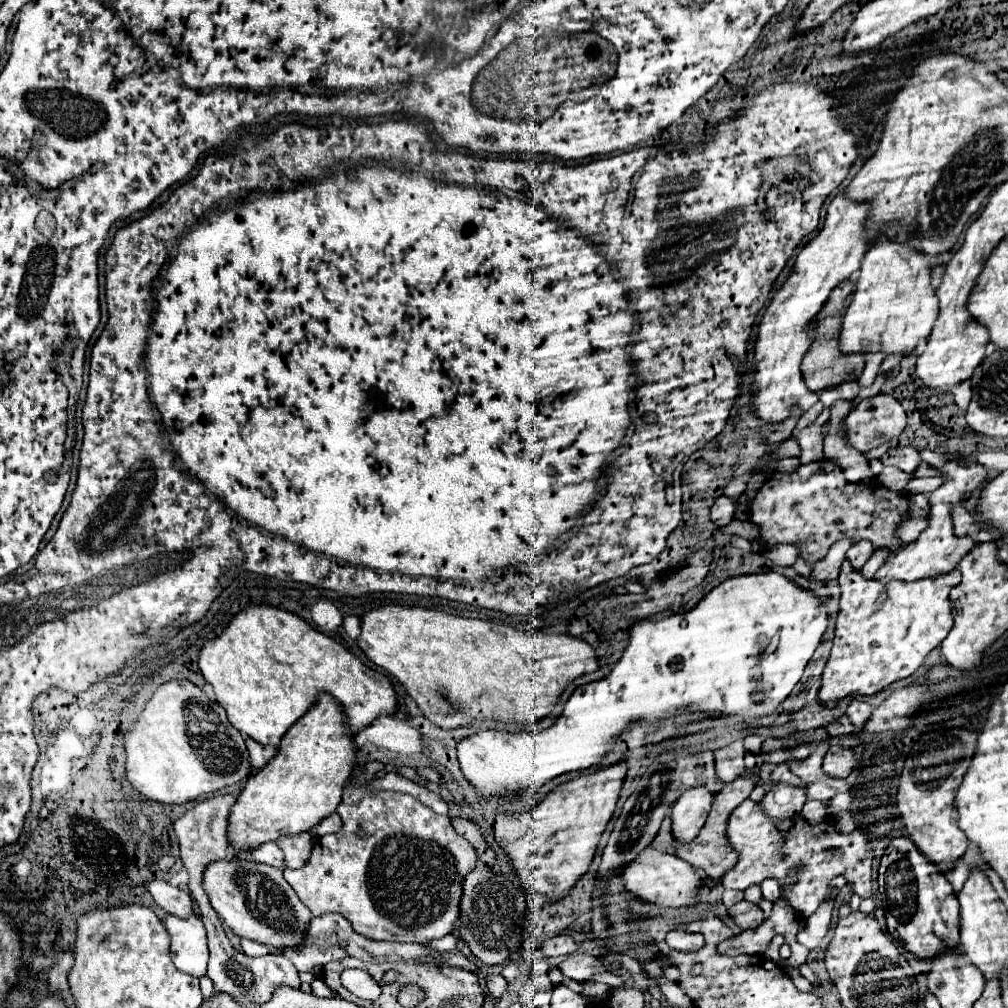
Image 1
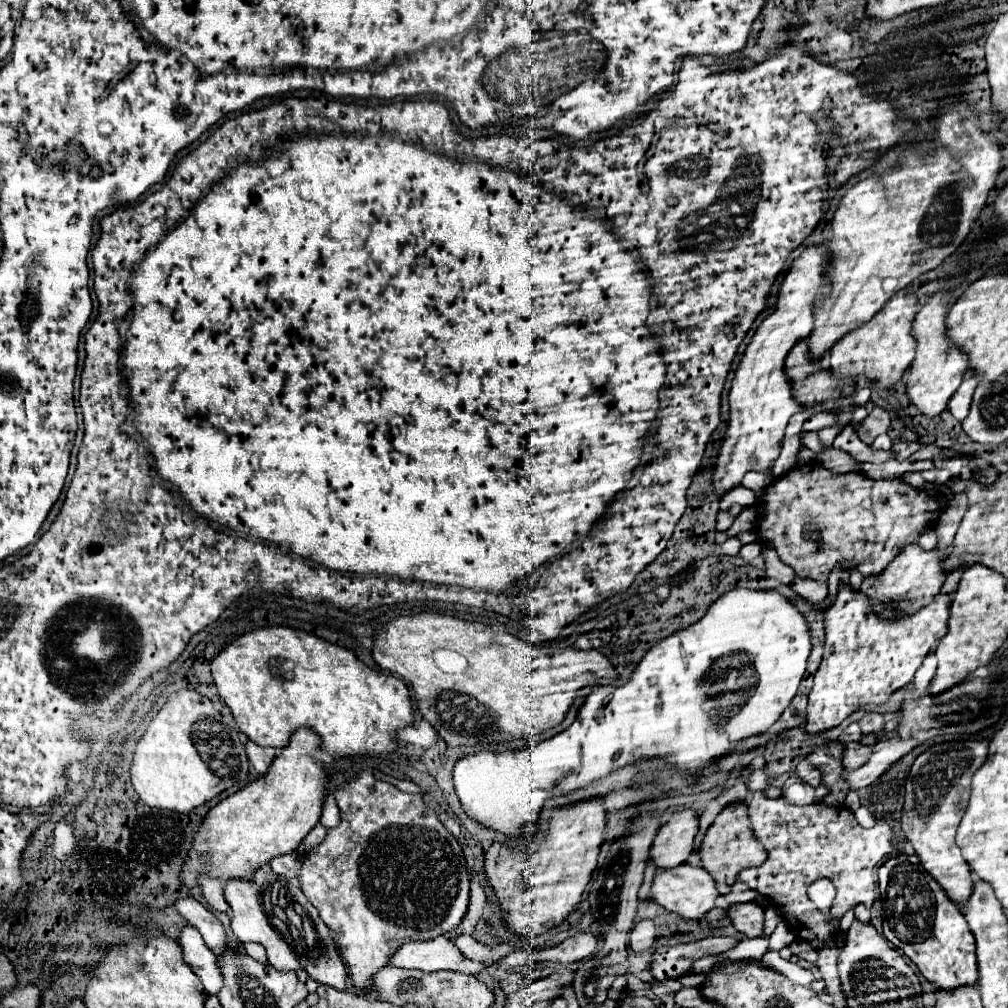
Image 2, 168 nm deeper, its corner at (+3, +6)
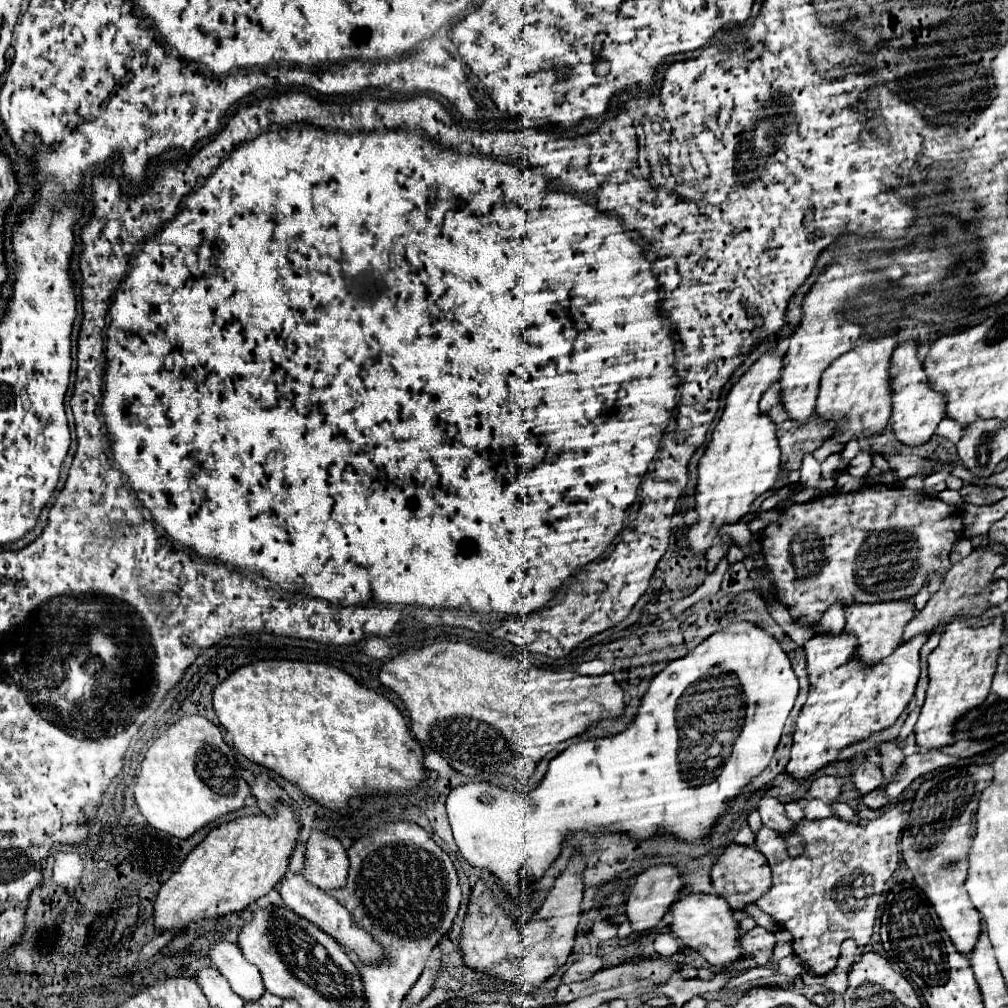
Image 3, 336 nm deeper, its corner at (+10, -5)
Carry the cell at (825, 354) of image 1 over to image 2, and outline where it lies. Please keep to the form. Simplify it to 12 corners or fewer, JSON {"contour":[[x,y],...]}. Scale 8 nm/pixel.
{"contour":[[806,340],[790,350],[784,372],[800,406],[826,412],[850,396],[842,384],[816,370]]}

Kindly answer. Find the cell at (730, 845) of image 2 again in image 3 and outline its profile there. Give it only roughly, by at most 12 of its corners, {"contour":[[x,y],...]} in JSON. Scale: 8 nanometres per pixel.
{"contour":[[729,843],[711,883],[733,909],[769,891],[771,871],[755,847]]}

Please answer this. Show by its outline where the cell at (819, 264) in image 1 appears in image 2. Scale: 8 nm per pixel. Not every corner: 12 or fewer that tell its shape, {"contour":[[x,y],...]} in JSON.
{"contour":[[824,244],[784,276],[732,380],[718,498],[772,470],[790,416],[782,372],[830,292]]}

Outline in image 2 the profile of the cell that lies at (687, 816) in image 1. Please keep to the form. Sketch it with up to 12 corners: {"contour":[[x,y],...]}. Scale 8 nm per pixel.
{"contour":[[692,810],[672,814],[650,848],[658,870],[686,864],[698,834]]}

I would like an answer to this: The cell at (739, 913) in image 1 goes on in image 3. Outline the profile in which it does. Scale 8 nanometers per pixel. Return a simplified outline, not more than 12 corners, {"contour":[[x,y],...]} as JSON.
{"contour":[[763,927],[739,937],[757,965],[769,965],[775,937]]}

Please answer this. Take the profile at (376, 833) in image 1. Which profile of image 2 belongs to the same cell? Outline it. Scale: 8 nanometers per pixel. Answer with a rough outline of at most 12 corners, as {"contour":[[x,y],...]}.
{"contour":[[362,772],[300,886],[356,994],[468,908],[460,842]]}

